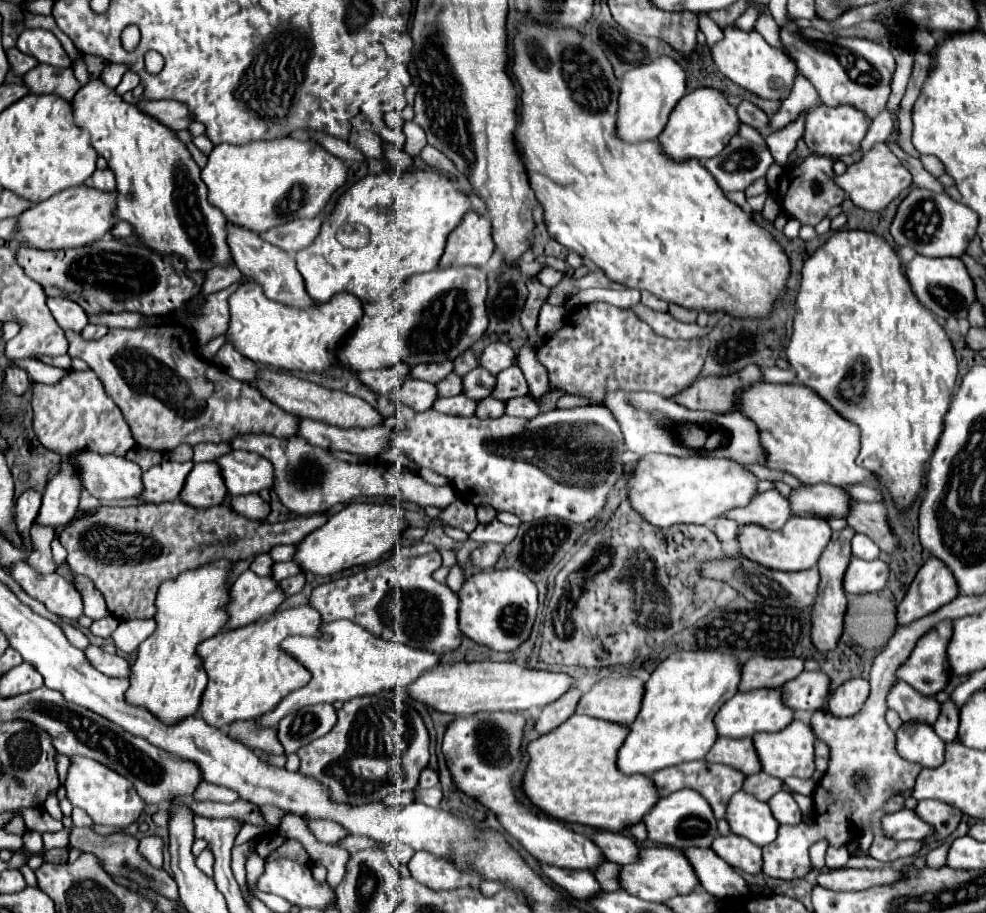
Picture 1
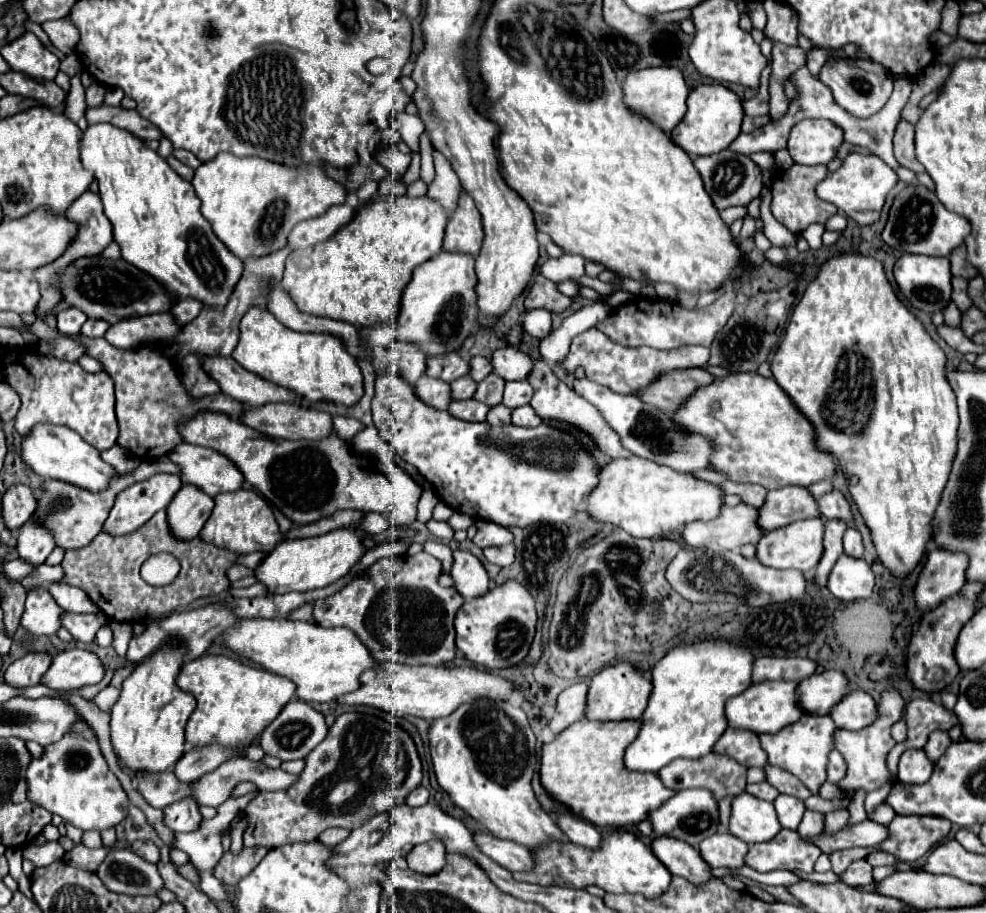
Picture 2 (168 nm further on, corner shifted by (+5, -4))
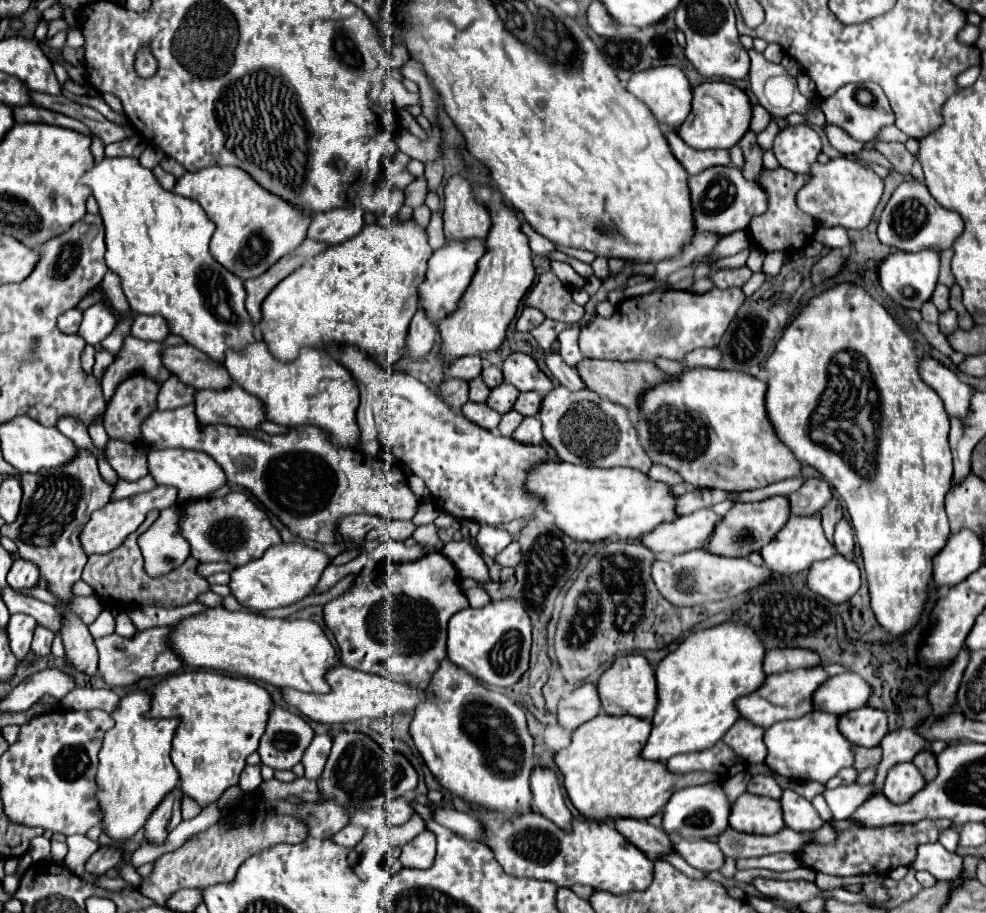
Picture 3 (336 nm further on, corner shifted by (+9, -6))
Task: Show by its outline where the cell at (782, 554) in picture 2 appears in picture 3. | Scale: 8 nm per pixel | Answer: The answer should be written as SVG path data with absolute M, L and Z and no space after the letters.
M792 515L787 524L773 536L773 540L761 550L765 564L779 574L797 574L801 570L809 570L809 566L817 560L825 560L835 554L835 546L827 540L819 516Z

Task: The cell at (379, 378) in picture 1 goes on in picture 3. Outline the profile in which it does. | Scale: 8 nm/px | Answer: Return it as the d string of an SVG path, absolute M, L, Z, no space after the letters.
M419 308L417 314L411 320L409 326L409 338L407 338L407 356L425 356L437 336L437 326L427 318L425 310Z

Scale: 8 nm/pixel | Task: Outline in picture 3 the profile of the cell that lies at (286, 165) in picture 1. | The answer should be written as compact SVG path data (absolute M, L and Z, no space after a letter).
M211 166L193 174L185 172L177 178L171 192L201 204L207 218L215 224L211 256L241 280L261 276L275 260L293 252L307 238L311 224L311 216L305 216L279 196L273 196L235 166Z

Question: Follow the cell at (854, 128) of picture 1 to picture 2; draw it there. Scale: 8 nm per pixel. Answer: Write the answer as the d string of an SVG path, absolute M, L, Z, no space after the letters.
M817 118L799 122L789 136L789 154L797 164L829 164L843 144L843 130L835 122Z

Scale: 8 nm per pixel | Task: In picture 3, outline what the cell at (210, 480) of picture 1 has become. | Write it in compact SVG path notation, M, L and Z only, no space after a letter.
M177 506L165 508L159 516L159 520L139 536L139 548L145 560L145 572L151 578L165 576L179 568L189 554L189 542L179 532L179 516L181 510Z

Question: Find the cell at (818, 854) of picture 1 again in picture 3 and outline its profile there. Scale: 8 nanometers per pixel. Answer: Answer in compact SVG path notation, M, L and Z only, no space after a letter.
M899 728L895 732L889 732L881 742L883 758L881 758L881 764L877 768L877 778L875 778L875 784L879 786L879 792L883 788L885 774L891 766L895 766L899 762L911 762L915 758L915 754L919 754L927 746L929 746L929 742L921 734L917 734L915 730Z

